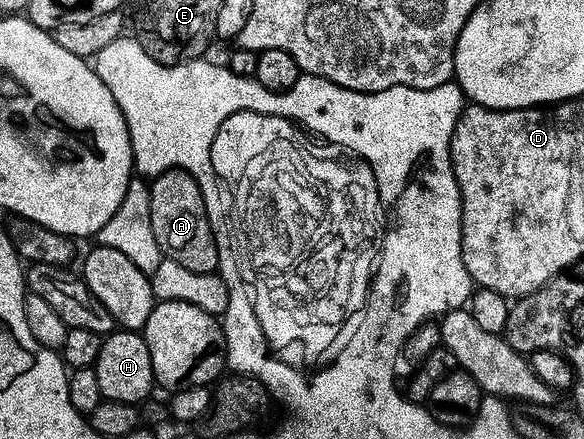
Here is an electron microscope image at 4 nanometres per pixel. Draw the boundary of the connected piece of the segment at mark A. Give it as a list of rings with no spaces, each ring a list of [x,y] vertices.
[[[170,169],[164,175],[153,178],[150,185],[150,202],[152,203],[152,231],[156,231],[156,243],[160,243],[163,258],[180,263],[180,267],[185,267],[187,271],[196,271],[196,275],[218,273],[220,251],[216,247],[216,235],[210,226],[204,195],[196,179],[192,179],[192,175],[188,175],[183,169]]]

